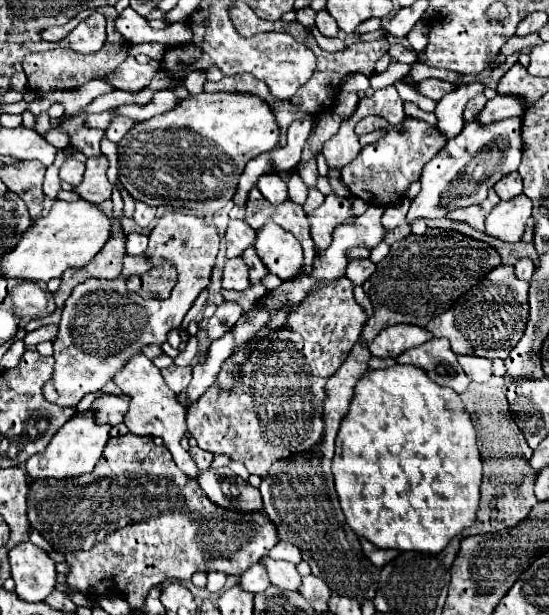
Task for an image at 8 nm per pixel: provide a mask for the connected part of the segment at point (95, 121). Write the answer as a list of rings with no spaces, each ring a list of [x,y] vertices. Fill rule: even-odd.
[[[106,109],[106,111],[102,111],[102,113],[92,113],[92,115],[86,117],[84,125],[86,125],[86,127],[92,127],[92,129],[102,129],[102,131],[106,131],[108,125],[110,125],[110,121],[116,117],[114,111],[116,111],[116,109]]]

